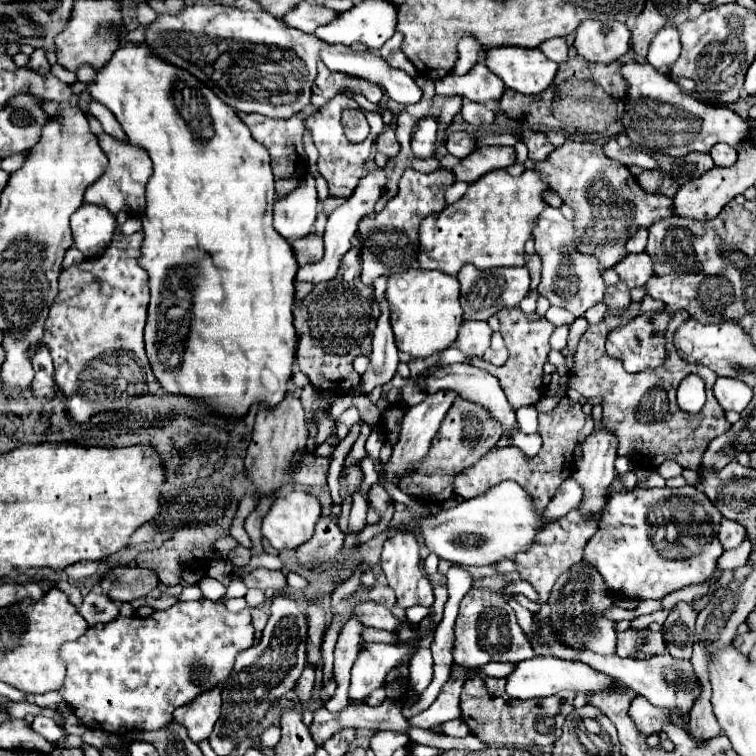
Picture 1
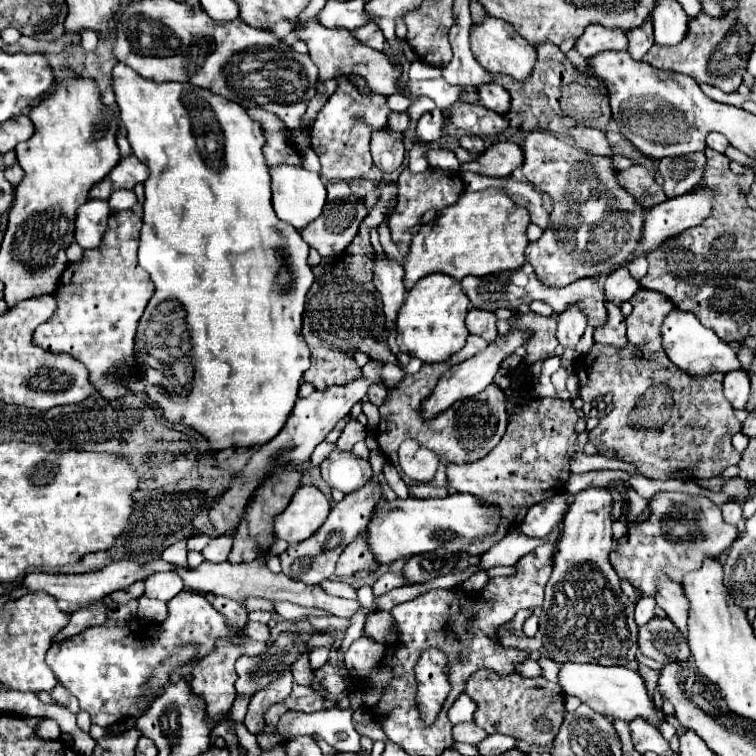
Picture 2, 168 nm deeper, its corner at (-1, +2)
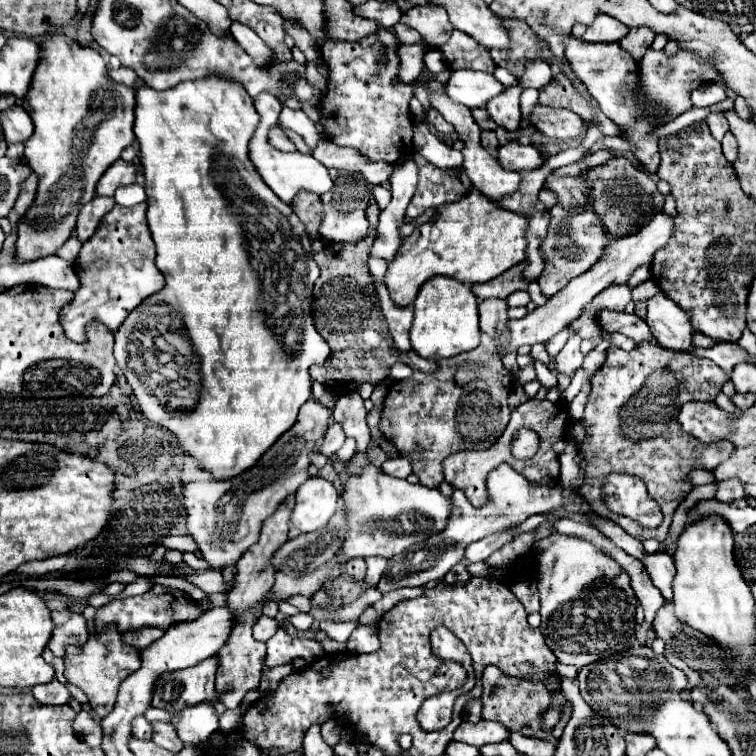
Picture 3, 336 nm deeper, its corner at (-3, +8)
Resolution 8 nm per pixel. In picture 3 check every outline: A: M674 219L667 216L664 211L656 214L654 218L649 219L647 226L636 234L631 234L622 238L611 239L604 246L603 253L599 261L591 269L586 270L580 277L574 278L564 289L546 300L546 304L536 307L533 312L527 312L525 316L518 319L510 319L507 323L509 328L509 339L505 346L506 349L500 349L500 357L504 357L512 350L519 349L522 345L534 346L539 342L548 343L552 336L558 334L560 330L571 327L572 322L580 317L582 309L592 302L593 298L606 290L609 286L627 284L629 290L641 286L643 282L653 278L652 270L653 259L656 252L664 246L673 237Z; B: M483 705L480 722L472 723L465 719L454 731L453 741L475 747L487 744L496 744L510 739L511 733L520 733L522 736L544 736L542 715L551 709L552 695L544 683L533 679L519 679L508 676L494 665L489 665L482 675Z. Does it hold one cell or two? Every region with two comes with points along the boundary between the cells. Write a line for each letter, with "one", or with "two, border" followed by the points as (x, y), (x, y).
A: two, border (649, 268), (646, 264), (640, 264), (627, 277), (626, 283)
B: two, border (483, 720), (498, 721), (511, 732)

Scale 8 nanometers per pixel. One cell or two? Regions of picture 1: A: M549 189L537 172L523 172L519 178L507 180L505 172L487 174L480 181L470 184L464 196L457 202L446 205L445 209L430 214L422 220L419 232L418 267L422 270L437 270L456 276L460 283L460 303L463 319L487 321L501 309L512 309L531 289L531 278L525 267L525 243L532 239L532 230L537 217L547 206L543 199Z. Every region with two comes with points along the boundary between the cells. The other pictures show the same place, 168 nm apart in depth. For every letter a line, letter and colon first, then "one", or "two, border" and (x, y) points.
A: two, border (524, 266), (500, 266), (498, 268), (479, 269), (472, 264), (466, 264), (456, 275)

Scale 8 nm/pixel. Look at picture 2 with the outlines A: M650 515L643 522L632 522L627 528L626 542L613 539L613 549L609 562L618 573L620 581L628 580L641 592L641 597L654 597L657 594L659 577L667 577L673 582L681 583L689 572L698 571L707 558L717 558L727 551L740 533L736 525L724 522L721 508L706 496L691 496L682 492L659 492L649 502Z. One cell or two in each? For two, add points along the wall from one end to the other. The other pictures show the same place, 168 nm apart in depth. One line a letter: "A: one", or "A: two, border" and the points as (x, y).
A: one

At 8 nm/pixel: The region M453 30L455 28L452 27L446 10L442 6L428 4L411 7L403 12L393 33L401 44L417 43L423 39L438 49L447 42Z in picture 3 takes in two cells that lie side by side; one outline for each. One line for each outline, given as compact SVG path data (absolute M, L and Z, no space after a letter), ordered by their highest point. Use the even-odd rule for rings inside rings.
M437 5L411 7L402 13L400 23L416 30L422 39L435 49L445 44L455 30L446 10Z
M400 21L395 24L393 33L395 33L397 42L401 44L417 43L422 39L422 36L416 30L413 30L410 26L405 26Z

